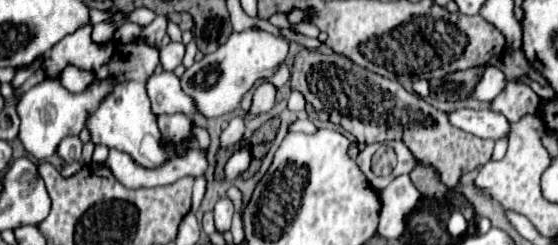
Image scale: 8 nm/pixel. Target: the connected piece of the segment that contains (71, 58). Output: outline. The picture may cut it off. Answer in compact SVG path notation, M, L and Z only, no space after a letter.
M84 24L84 28L78 28L76 32L72 32L72 36L60 40L60 44L56 44L56 48L52 48L48 58L42 62L42 70L48 78L58 78L60 72L70 64L80 70L88 70L96 82L110 80L112 92L104 96L102 104L98 104L98 108L86 120L86 128L90 130L90 140L94 144L104 144L108 148L118 148L122 152L128 152L138 164L146 168L156 168L152 162L146 162L146 156L140 154L140 142L144 136L160 138L156 116L150 110L150 100L144 88L148 76L152 76L156 66L160 64L160 52L156 46L150 46L142 38L130 44L122 44L118 40L110 40L108 44L96 44L92 42L90 34L92 34L92 24Z

